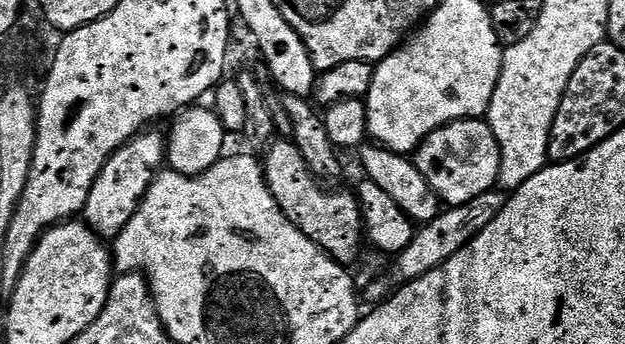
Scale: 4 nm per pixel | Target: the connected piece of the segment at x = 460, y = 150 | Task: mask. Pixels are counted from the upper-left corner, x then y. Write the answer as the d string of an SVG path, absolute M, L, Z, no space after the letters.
M484 118L460 119L435 129L417 148L415 162L442 204L449 207L475 201L475 197L494 190L501 177L499 141L495 141L495 133Z

